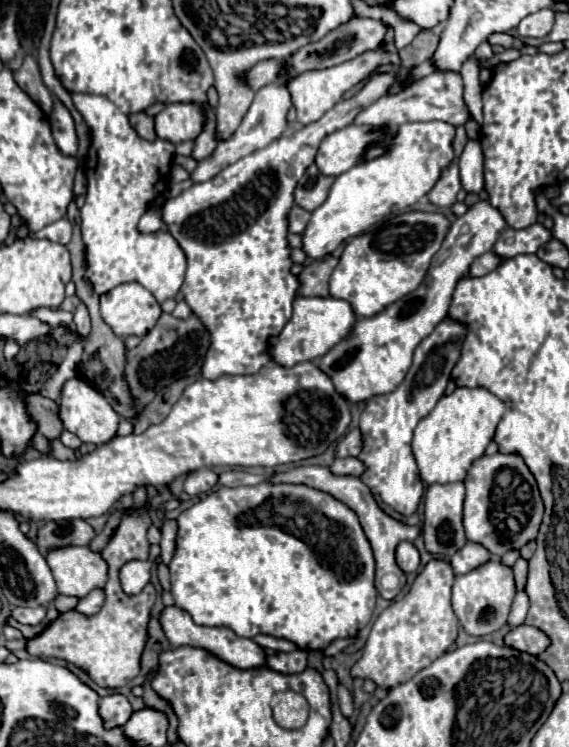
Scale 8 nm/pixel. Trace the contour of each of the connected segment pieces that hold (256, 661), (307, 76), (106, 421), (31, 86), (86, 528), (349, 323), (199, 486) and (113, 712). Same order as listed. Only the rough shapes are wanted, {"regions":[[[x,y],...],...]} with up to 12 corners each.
{"regions":[[[166,606],[160,624],[172,646],[198,646],[236,668],[264,666],[262,648],[230,628],[192,622]],[[370,50],[350,62],[288,78],[298,122],[322,118],[394,52]],[[78,376],[66,380],[58,418],[96,446],[114,438],[120,416]],[[24,58],[14,80],[46,114],[52,94],[44,86],[38,64]],[[86,520],[46,522],[36,544],[56,546],[88,546],[96,532]],[[294,298],[266,346],[280,366],[318,360],[356,322],[348,302]],[[210,468],[190,472],[184,492],[198,496],[218,484],[218,474]],[[122,694],[100,700],[104,728],[124,726],[132,706]]]}

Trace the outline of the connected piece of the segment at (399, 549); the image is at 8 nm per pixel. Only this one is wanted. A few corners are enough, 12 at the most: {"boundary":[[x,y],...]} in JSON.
{"boundary":[[412,542],[396,546],[396,562],[406,574],[416,572],[420,554]]}

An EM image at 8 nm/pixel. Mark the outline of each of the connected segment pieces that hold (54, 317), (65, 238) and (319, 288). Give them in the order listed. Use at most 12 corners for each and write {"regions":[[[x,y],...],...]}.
{"regions":[[[34,310],[36,318],[44,322],[70,322],[72,312],[64,310]],[[68,218],[52,222],[34,238],[48,238],[58,244],[68,244],[72,224]],[[328,256],[298,274],[298,296],[328,296],[338,258]]]}

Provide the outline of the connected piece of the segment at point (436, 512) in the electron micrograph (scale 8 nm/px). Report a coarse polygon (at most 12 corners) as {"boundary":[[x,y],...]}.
{"boundary":[[464,482],[424,496],[424,546],[452,558],[464,544]]}

